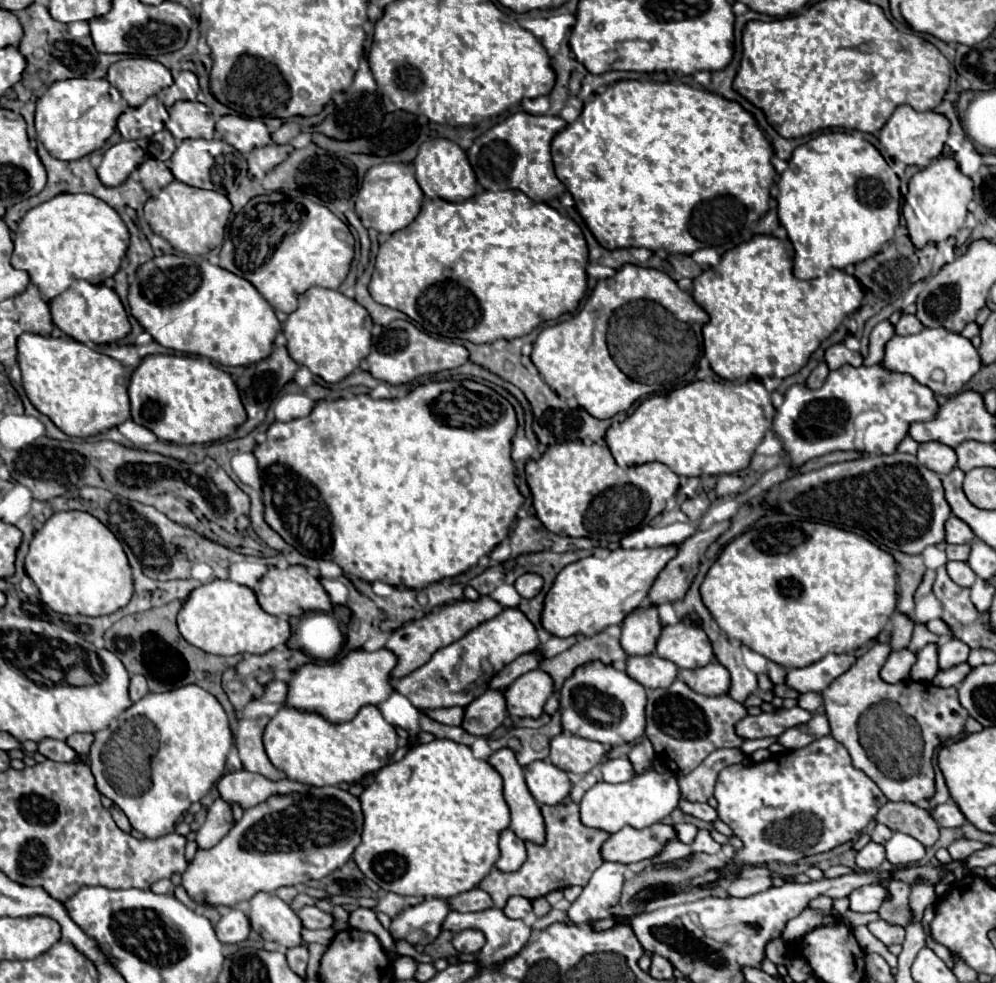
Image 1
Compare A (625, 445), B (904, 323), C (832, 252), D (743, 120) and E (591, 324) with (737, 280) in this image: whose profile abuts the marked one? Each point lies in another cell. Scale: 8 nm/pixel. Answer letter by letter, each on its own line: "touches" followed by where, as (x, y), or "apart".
A: touches (738, 380)
B: apart
C: touches (814, 277)
D: touches (738, 244)
E: touches (701, 307)

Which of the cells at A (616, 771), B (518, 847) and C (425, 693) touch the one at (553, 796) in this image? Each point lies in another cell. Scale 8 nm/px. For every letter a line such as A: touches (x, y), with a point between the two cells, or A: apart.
A: apart
B: apart
C: apart

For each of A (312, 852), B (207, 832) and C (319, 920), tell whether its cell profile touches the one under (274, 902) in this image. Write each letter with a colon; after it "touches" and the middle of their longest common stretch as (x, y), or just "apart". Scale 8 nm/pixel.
A: touches (258, 892)
B: apart
C: touches (298, 918)

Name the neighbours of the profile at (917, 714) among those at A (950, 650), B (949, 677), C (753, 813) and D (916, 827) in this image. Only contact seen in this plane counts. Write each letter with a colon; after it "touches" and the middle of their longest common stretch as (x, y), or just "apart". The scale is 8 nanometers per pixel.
A: apart
B: touches (942, 687)
C: touches (859, 768)
D: touches (905, 801)

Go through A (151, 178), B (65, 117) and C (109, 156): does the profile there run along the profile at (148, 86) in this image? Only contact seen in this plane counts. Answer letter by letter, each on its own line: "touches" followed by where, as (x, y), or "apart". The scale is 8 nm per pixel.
A: apart
B: touches (118, 92)
C: apart

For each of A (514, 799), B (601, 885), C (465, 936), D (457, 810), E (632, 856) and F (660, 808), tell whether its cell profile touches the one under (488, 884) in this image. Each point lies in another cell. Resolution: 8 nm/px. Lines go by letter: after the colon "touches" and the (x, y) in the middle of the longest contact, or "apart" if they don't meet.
A: touches (544, 828)
B: touches (592, 875)
C: apart
D: touches (485, 874)
E: touches (601, 848)
F: touches (589, 826)

